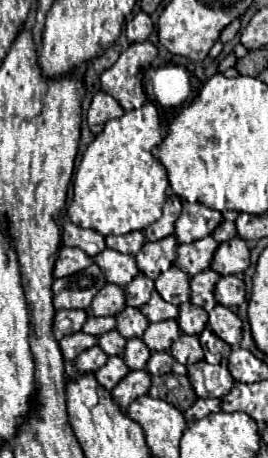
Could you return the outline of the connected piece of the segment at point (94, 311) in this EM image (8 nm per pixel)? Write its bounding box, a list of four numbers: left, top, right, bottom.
[87,283,125,317]

